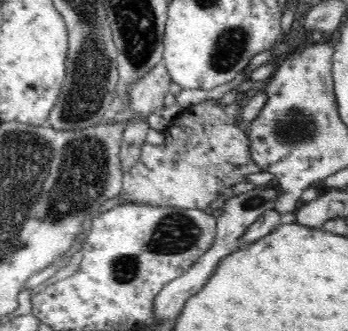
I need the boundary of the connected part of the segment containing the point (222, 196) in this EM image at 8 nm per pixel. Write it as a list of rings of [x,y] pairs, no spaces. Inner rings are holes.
[[[206,100],[200,105],[191,105],[173,119],[165,133],[165,141],[161,145],[146,144],[141,147],[140,161],[132,165],[128,173],[123,173],[123,188],[119,195],[120,203],[151,203],[151,205],[172,205],[182,209],[208,209],[210,203],[224,203],[237,195],[232,190],[236,181],[246,181],[250,173],[264,173],[252,156],[250,156],[250,138],[244,129],[238,126],[240,101],[221,105],[214,100]]]

